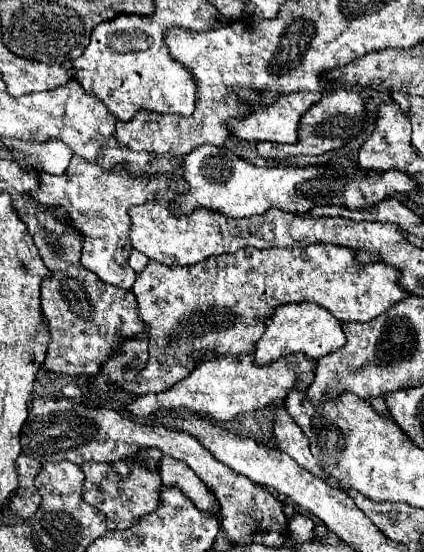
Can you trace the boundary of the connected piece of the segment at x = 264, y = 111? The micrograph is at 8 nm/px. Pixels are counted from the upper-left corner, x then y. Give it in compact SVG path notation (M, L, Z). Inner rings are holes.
M232 87L232 93L248 103L252 107L252 111L246 117L236 117L228 121L228 131L232 135L236 135L238 139L246 139L246 141L272 141L272 143L296 143L296 129L300 125L300 117L308 111L310 105L318 103L322 99L320 93L312 93L312 91L296 91L296 93L288 93L288 95L280 95L276 97L270 105L262 105L262 91L260 89L252 89L252 87Z

